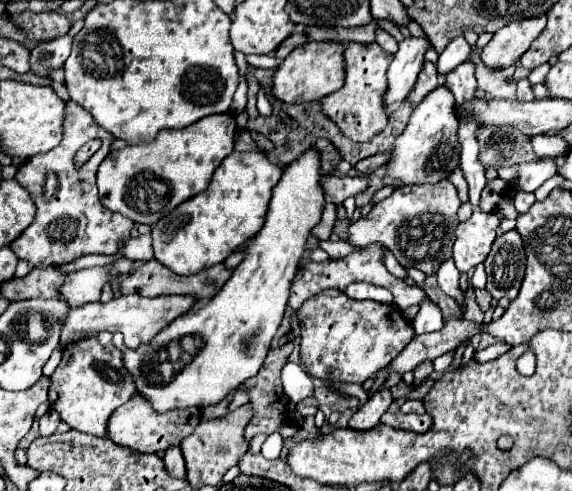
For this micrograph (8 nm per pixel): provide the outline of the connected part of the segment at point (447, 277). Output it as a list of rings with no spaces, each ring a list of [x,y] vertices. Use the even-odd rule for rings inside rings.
[[[453,259],[445,261],[445,263],[439,267],[439,271],[437,271],[437,283],[439,283],[439,287],[441,287],[449,297],[455,299],[455,303],[461,307],[461,313],[465,313],[465,293],[463,293],[461,287],[459,287],[459,271],[457,271]]]

